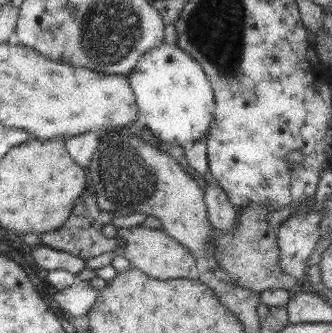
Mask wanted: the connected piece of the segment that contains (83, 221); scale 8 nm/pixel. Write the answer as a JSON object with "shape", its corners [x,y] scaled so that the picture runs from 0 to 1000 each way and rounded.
{"shape":[[[262,592],[259,598],[262,604],[244,604],[229,616],[208,661],[190,670],[178,688],[166,688],[154,700],[117,700],[123,730],[172,748],[172,754],[193,754],[226,766],[226,772],[241,772],[250,784],[322,757],[340,757],[352,745],[355,724],[346,715],[316,709],[307,688],[313,676],[334,673],[349,649],[343,640],[328,640],[328,625],[322,634],[301,634],[283,595]]]}

